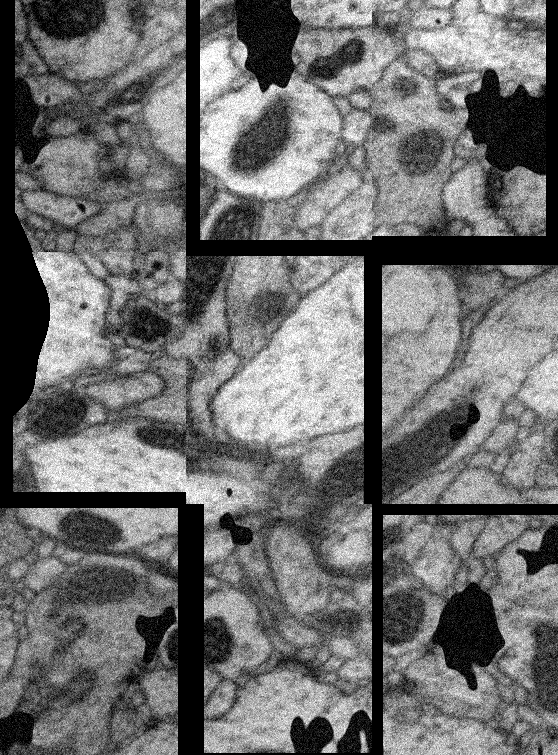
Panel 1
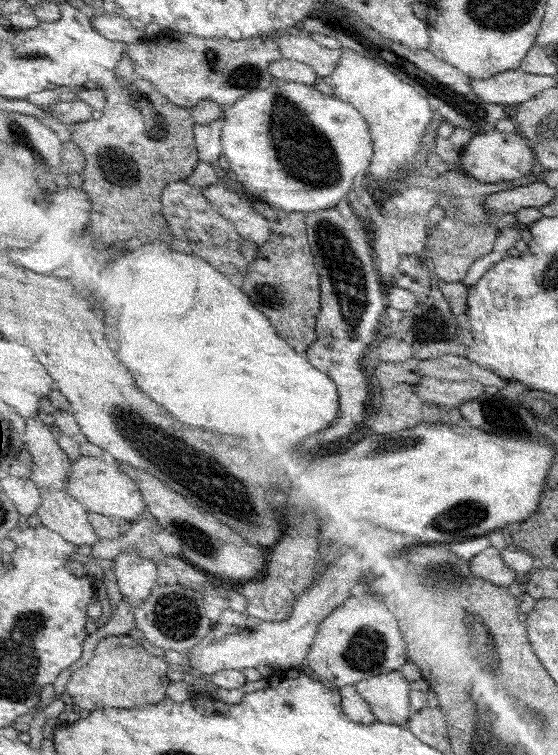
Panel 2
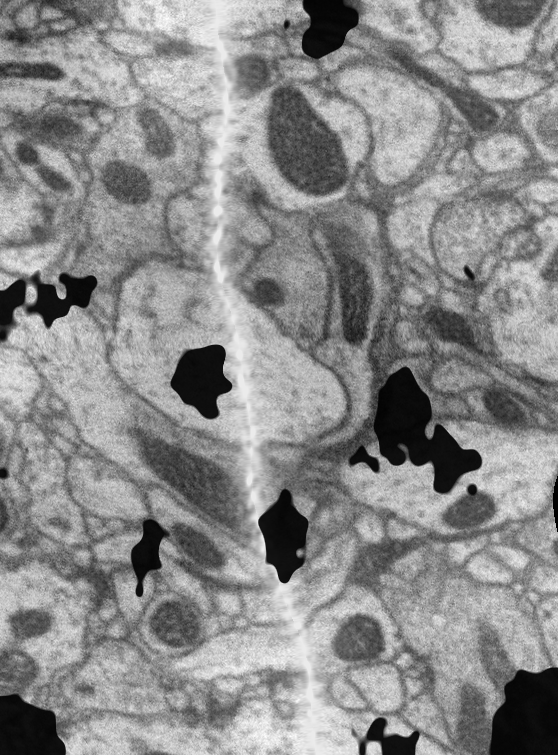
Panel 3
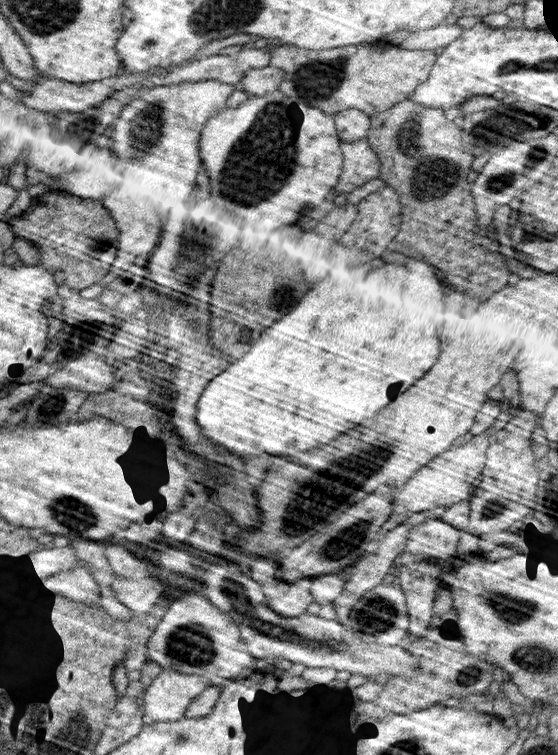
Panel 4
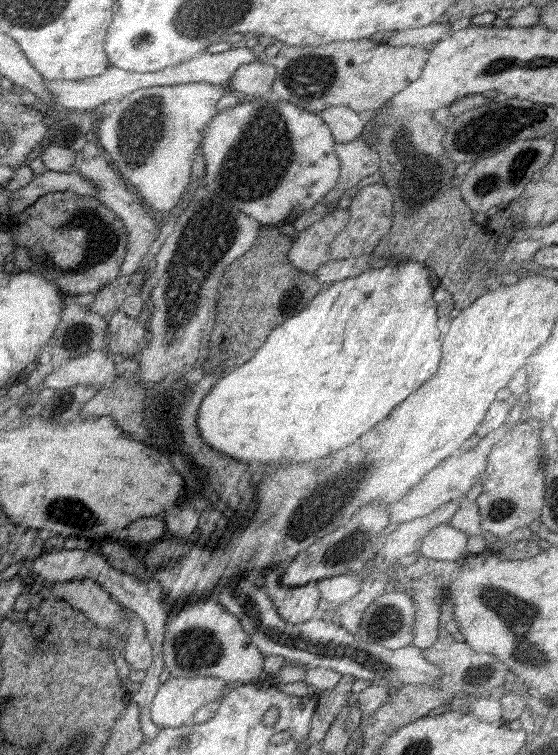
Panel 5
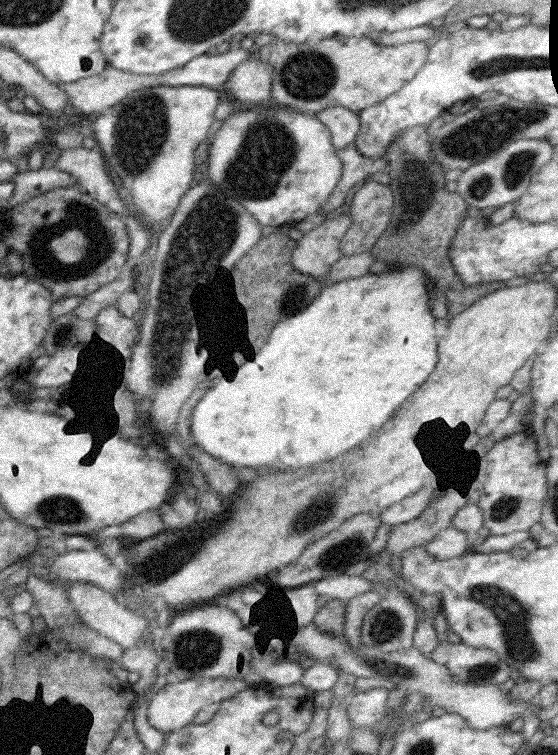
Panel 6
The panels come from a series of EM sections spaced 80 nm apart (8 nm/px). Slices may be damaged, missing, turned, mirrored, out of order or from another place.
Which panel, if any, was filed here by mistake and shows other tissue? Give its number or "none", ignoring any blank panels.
none

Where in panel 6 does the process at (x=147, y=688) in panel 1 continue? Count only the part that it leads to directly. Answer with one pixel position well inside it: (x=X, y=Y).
(x=170, y=710)

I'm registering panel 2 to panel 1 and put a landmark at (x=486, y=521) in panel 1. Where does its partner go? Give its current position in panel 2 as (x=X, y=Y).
(x=86, y=515)

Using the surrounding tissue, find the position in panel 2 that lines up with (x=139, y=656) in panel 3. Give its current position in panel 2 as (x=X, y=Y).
(x=143, y=653)

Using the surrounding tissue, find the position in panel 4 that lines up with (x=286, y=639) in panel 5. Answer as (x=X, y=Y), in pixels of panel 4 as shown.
(x=279, y=636)

